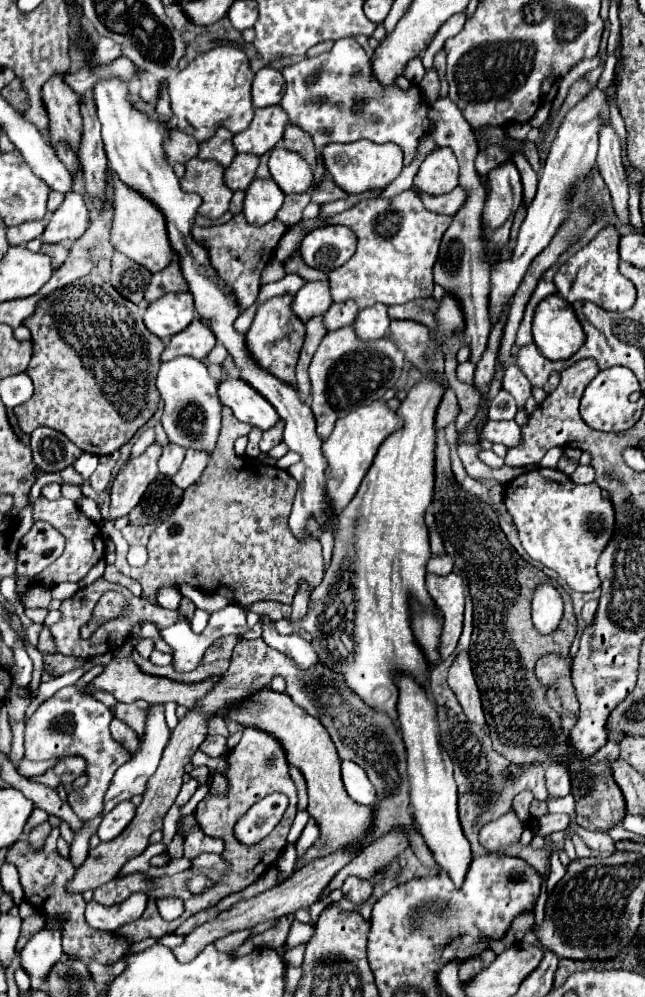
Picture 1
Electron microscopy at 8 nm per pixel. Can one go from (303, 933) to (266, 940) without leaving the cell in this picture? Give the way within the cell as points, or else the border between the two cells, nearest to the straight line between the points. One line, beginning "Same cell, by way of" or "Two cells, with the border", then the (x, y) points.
Two cells, with the border (286, 944), (288, 934), (290, 933), (290, 928), (292, 927), (292, 922), (294, 922), (295, 919)

